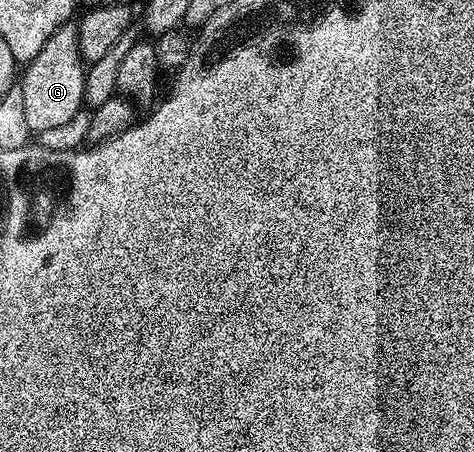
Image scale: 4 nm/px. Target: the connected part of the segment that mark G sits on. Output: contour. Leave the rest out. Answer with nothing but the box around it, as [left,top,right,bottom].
[18,24,86,135]

